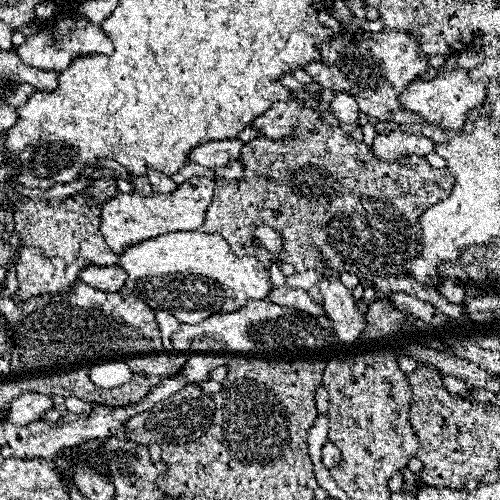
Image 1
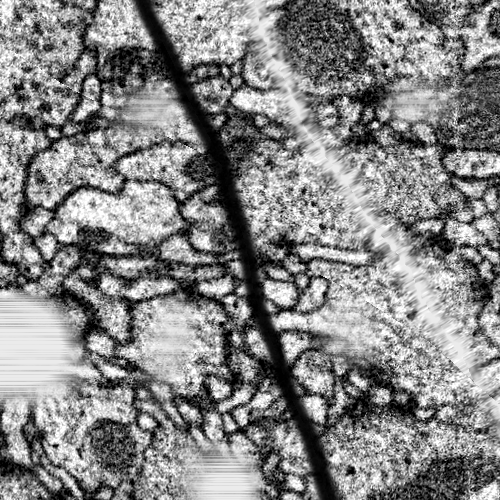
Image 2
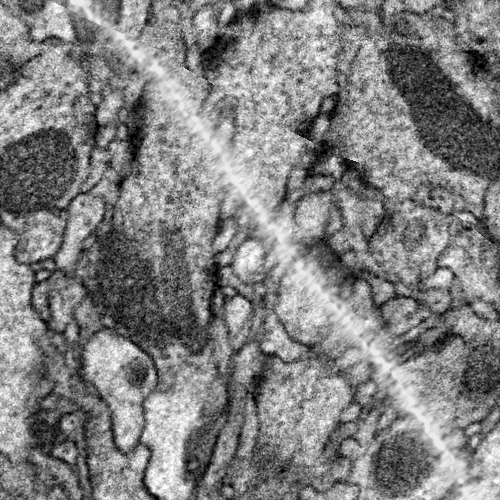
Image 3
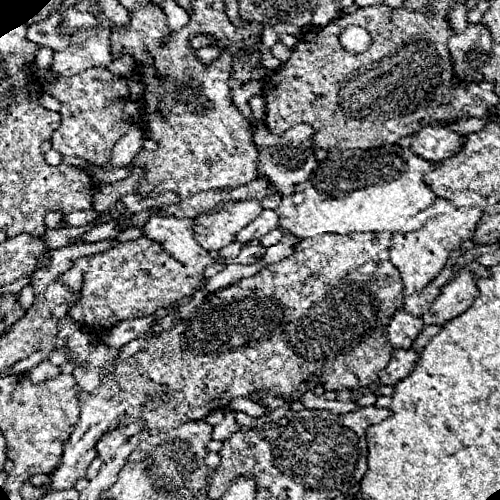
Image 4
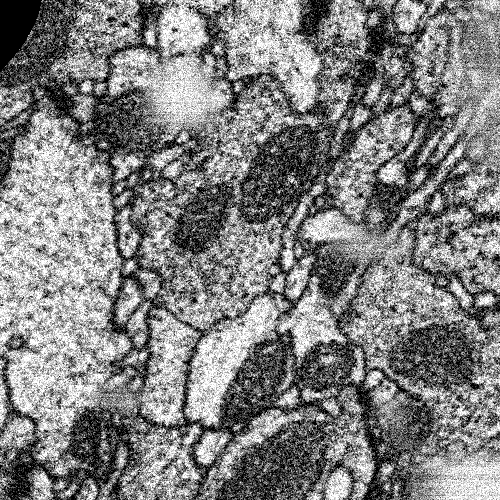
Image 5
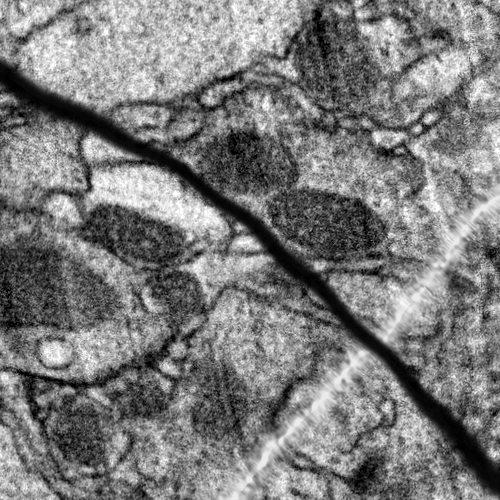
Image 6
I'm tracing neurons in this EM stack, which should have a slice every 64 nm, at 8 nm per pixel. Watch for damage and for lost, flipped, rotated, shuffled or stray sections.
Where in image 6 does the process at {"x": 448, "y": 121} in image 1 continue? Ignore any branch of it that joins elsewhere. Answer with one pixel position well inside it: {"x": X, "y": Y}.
{"x": 443, "y": 73}

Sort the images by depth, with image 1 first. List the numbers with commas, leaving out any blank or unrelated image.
1, 5, 6, 4, 3, 2

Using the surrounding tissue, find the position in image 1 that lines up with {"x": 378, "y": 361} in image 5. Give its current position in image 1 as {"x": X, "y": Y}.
{"x": 232, "y": 371}

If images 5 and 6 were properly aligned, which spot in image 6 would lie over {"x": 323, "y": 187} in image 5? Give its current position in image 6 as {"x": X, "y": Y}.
{"x": 324, "y": 269}

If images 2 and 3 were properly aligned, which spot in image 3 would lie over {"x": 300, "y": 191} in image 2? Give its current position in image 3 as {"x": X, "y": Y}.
{"x": 166, "y": 213}

